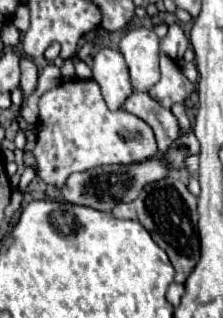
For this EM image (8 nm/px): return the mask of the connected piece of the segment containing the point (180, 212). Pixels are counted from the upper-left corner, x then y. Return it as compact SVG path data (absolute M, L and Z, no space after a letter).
M167 176L163 180L151 182L143 186L139 196L133 202L119 202L115 210L111 210L115 218L129 218L135 222L141 222L155 244L163 248L175 268L175 282L183 284L191 270L195 268L199 260L199 234L197 234L197 200L195 196L187 190L187 186L173 178Z

